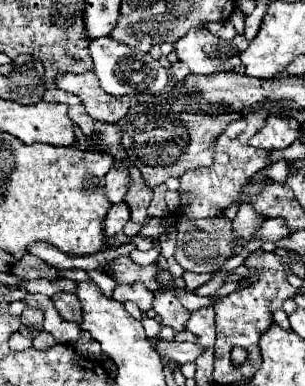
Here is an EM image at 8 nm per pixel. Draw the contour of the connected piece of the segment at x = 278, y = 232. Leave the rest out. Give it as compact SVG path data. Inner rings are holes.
M267 218L261 226L261 230L255 234L255 238L261 238L261 240L269 240L269 242L277 242L281 238L289 236L287 232L287 224L283 224L283 220L275 220L275 218Z

